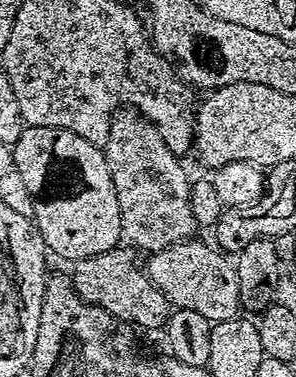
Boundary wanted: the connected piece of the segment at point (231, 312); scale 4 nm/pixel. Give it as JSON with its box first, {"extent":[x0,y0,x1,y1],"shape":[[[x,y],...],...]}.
{"extent":[147,238,242,322],"shape":[[[190,238],[180,244],[154,252],[148,257],[147,271],[153,285],[177,308],[195,310],[211,322],[232,320],[242,311],[239,278],[234,261],[212,243]]]}

